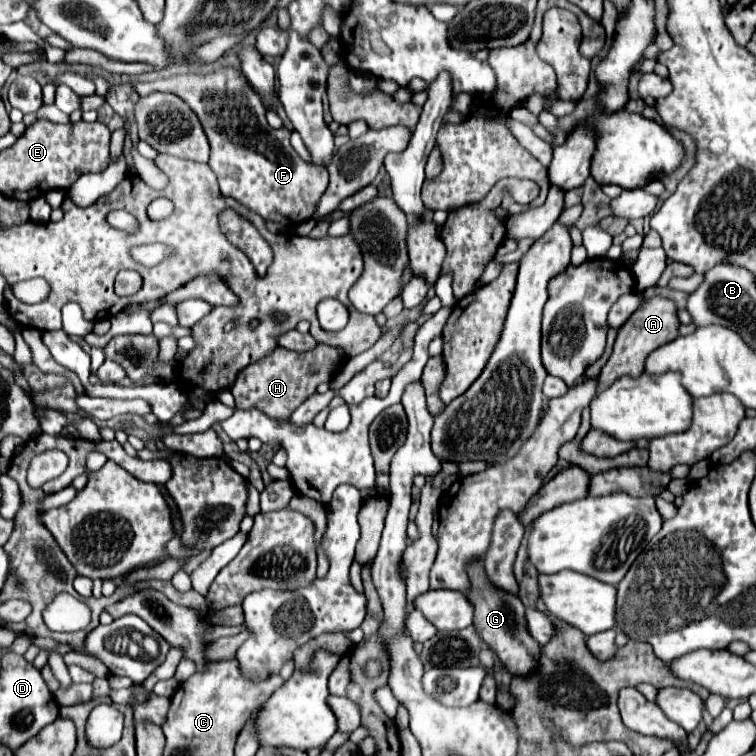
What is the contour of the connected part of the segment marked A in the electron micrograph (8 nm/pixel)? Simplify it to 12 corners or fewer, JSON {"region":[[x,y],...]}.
{"region":[[645,297],[619,329],[599,389],[637,377],[679,335],[677,305]]}

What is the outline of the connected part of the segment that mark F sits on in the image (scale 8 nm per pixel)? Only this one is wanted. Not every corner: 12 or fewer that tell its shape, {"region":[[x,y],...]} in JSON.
{"region":[[239,69],[135,83],[199,117],[223,195],[313,217],[329,184]]}

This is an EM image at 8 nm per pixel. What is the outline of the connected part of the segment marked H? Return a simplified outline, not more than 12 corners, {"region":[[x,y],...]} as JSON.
{"region":[[275,349],[231,387],[237,409],[285,421],[347,357]]}

